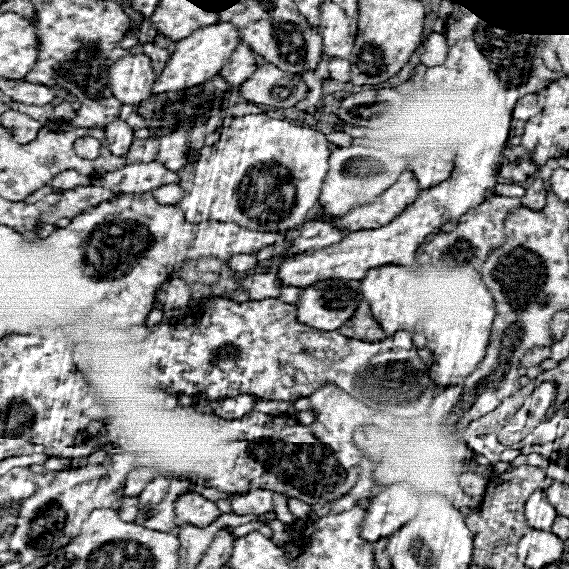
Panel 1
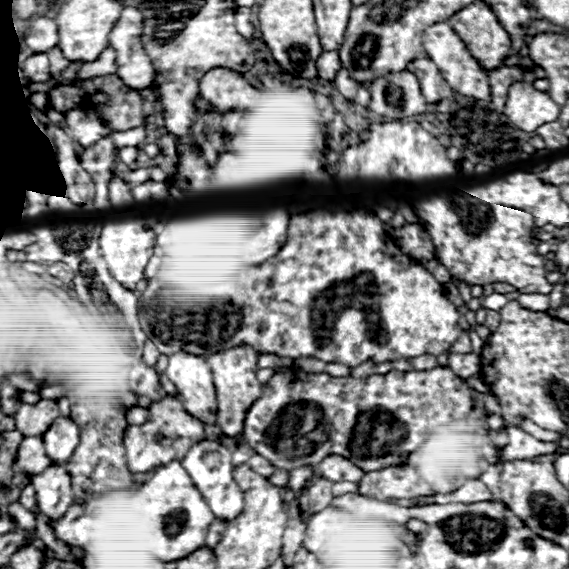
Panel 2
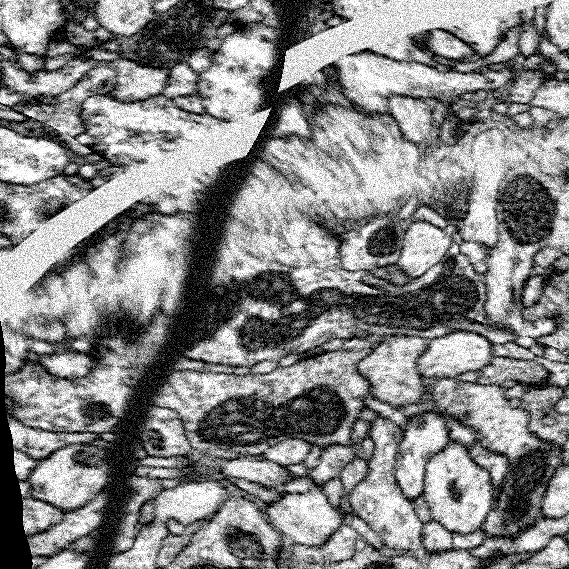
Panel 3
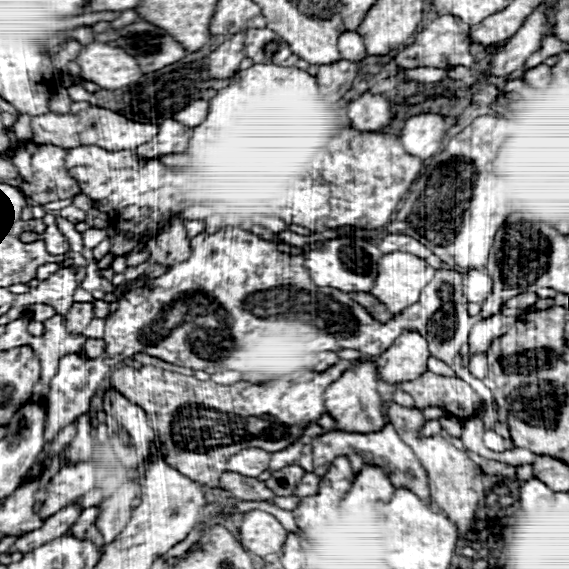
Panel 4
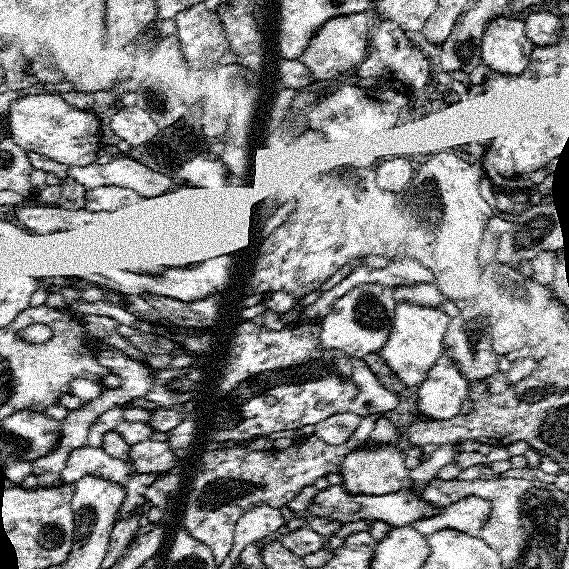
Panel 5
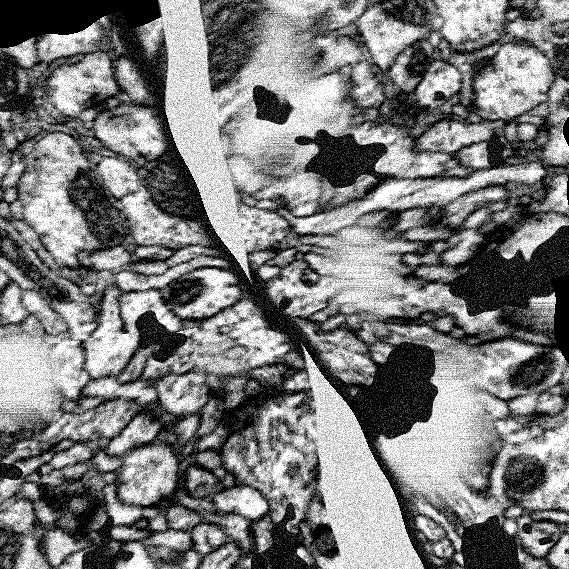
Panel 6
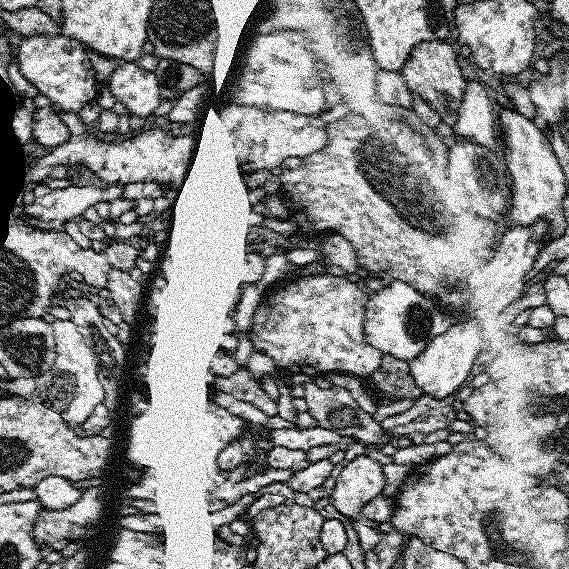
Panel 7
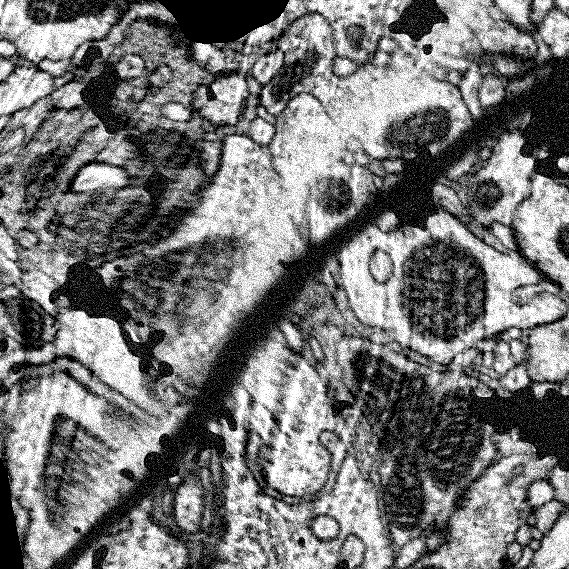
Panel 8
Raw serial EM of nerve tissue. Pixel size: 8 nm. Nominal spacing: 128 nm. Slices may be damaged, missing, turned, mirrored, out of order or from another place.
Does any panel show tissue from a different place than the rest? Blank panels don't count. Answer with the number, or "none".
8

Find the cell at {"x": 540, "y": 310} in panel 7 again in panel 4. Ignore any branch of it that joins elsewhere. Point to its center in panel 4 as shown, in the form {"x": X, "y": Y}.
{"x": 524, "y": 301}

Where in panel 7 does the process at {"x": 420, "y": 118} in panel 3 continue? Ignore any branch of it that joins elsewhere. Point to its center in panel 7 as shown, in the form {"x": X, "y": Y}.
{"x": 480, "y": 181}

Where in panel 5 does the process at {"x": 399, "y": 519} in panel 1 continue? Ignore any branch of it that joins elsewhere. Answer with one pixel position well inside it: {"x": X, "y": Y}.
{"x": 403, "y": 552}

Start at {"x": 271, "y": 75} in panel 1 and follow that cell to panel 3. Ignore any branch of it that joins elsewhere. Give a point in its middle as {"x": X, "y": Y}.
{"x": 272, "y": 0}

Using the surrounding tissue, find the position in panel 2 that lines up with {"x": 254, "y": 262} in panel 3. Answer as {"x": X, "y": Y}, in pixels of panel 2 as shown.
{"x": 391, "y": 275}

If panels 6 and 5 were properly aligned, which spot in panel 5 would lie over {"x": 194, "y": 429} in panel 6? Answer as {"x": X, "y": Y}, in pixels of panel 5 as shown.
{"x": 325, "y": 464}

